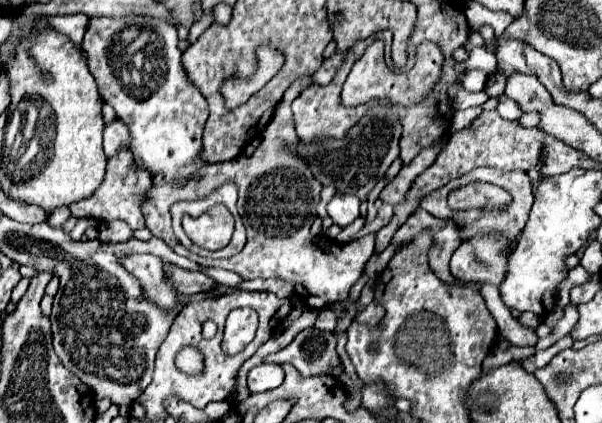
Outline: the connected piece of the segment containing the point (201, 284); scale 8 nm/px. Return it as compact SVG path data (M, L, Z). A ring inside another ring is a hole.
M169 265L169 275L173 275L173 279L177 279L177 283L181 283L181 295L205 293L217 285L211 277L207 277L201 271L185 271L175 265Z

